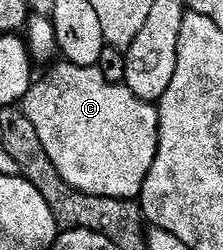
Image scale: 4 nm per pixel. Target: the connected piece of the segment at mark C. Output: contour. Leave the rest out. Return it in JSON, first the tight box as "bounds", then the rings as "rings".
{"bounds":[22,63,160,201],"rings":[[[67,63],[53,64],[44,78],[33,80],[22,108],[30,129],[36,132],[35,140],[46,147],[50,163],[74,187],[95,197],[113,197],[119,201],[139,198],[146,175],[154,163],[160,138],[160,111],[153,102],[138,99],[121,83],[110,83],[98,67],[78,67]]]}

